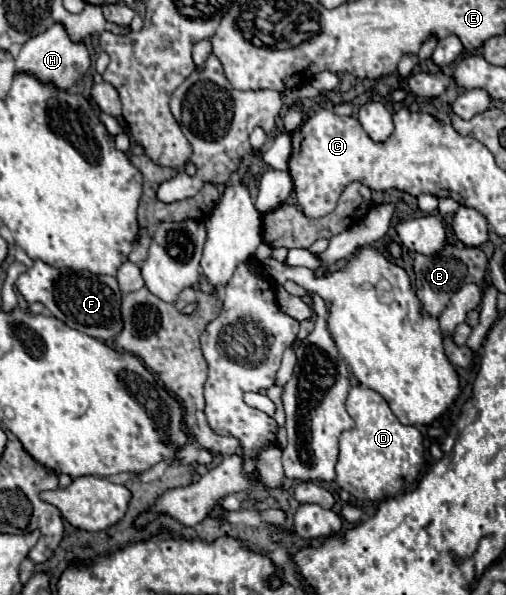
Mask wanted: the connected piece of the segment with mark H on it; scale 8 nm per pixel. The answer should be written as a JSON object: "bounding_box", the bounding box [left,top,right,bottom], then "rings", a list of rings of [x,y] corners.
{"bounding_box":[16,24,90,90],"rings":[[[52,24],[46,32],[30,38],[16,56],[18,72],[32,72],[42,82],[54,82],[62,90],[68,90],[78,78],[82,78],[88,72],[88,68],[90,68],[90,56],[86,44],[70,40],[64,24]]]}

